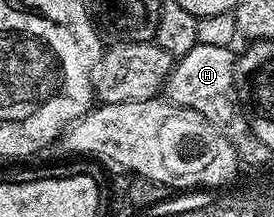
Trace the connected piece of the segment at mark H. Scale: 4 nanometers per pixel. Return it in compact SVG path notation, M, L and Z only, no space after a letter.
M195 45L184 57L178 58L167 77L166 100L173 105L197 111L232 139L245 133L245 113L235 91L236 54L228 47Z

